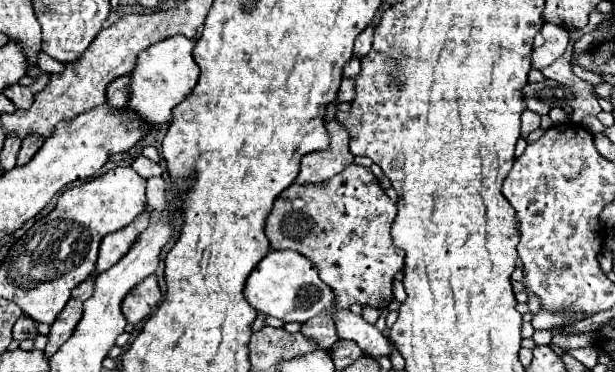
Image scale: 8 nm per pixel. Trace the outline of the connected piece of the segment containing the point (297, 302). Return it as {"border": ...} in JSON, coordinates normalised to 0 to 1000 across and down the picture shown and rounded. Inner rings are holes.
{"border":[[[439,675],[407,734],[397,798],[420,841],[449,852],[462,868],[494,868],[543,815],[543,793],[537,772],[520,755],[511,707],[481,675]]]}

